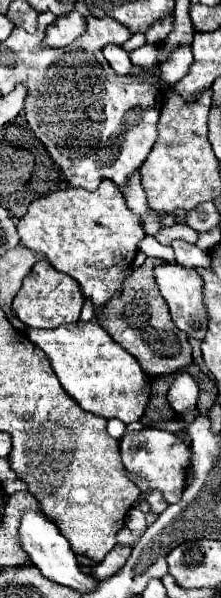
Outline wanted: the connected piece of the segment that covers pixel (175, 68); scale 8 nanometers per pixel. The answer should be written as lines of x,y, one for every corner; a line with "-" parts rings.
180,46
176,48
170,58
166,62
160,64
160,72
162,72
162,80
168,82
168,84
176,84
176,80
180,80
190,64
192,64
192,52
190,52
190,46

